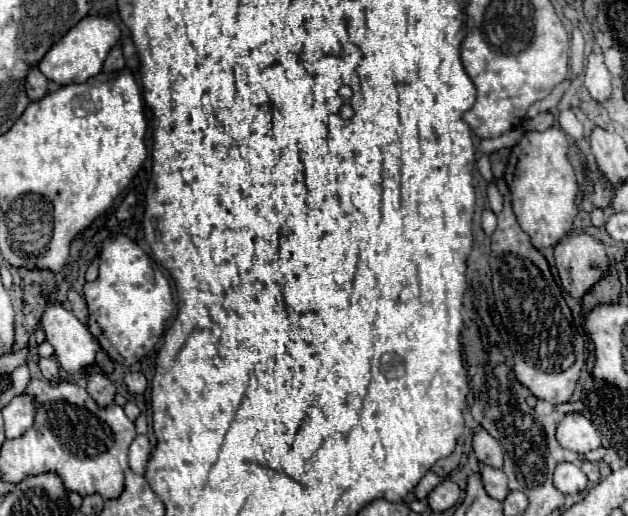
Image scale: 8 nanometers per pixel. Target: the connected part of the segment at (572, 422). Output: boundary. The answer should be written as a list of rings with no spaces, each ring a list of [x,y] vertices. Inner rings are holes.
[[[567,415],[559,425],[557,425],[557,441],[579,455],[599,449],[601,447],[601,435],[597,429],[587,421],[583,415]]]

